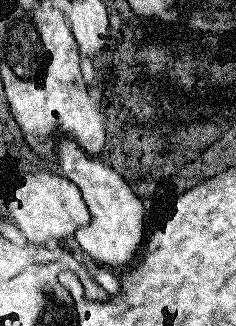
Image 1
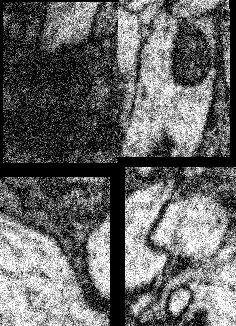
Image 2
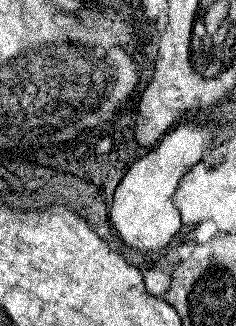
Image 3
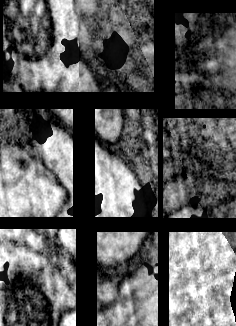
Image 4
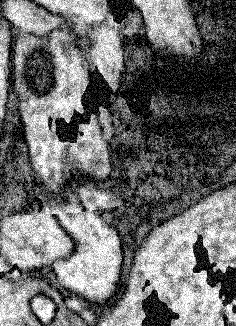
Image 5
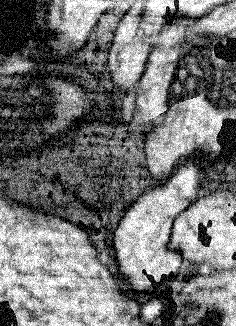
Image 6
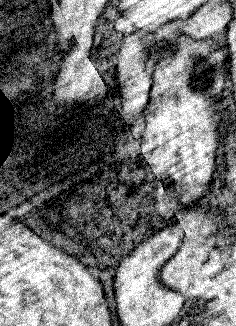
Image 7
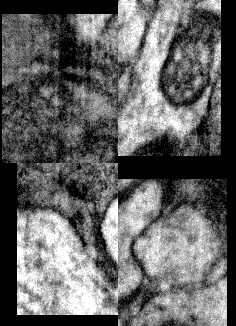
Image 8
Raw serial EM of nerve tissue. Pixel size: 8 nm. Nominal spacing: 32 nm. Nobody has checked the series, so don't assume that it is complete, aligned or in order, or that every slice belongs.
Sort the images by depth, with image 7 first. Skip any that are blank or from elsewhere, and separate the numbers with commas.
7, 5, 2, 1, 6, 8, 4, 3

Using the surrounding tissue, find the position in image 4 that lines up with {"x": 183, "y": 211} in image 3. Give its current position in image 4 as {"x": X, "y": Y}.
{"x": 52, "y": 207}

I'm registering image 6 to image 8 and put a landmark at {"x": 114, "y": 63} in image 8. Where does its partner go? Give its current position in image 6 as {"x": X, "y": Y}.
{"x": 102, "y": 60}

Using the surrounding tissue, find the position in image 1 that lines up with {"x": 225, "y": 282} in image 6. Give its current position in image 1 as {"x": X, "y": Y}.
{"x": 32, "y": 255}

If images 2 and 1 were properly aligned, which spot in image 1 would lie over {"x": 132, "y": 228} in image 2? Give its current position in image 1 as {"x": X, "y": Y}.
{"x": 110, "y": 205}

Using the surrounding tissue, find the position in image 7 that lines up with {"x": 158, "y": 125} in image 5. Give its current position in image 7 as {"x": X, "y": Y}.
{"x": 105, "y": 163}

